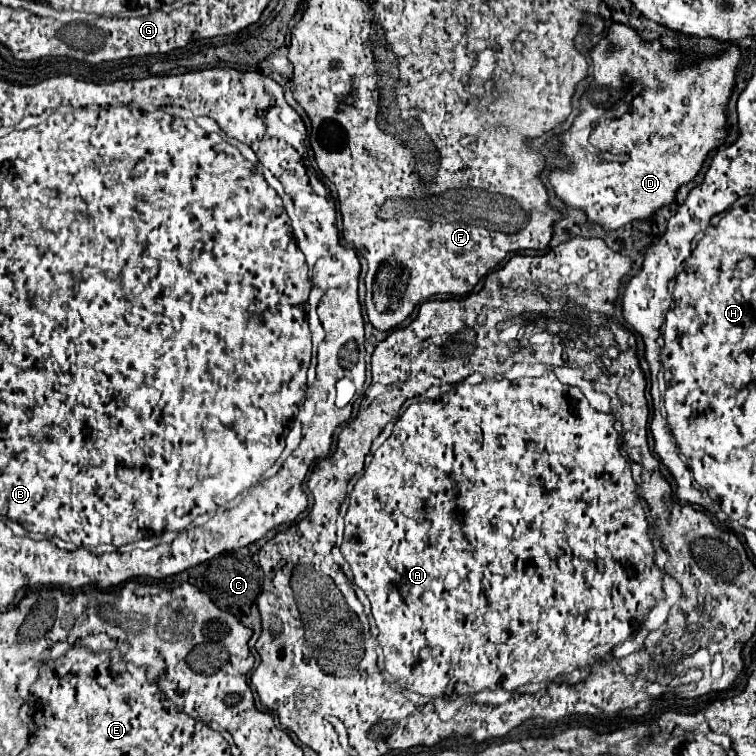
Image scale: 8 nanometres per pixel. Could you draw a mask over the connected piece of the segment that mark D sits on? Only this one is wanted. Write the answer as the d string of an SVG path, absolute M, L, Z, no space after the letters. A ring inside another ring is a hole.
M612 24L610 32L600 40L600 44L590 54L592 54L594 66L592 87L620 88L622 76L624 74L630 76L634 80L634 86L632 86L630 94L626 94L624 100L632 100L634 110L620 120L602 120L602 124L592 128L588 144L578 144L578 132L582 132L586 126L590 126L596 118L600 118L600 112L604 112L604 108L598 108L596 104L592 104L586 96L583 96L580 100L582 112L574 120L570 132L566 132L564 140L562 140L562 152L572 160L572 168L554 170L550 174L550 182L554 186L556 196L564 204L586 210L588 220L598 222L604 230L616 230L632 220L648 220L656 210L670 204L674 200L676 190L698 174L706 154L724 144L724 138L726 138L724 108L732 94L734 74L736 74L738 60L742 58L742 52L738 46L730 46L724 54L720 54L716 58L706 58L706 60L696 58L694 66L678 70L676 68L676 64L680 62L678 52L664 50L660 42L646 44L640 40L640 36L632 28L628 28L624 24ZM596 148L602 152L610 152L610 154L626 154L628 160L626 162L606 162L606 160L594 158Z

